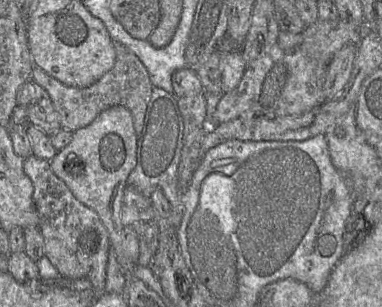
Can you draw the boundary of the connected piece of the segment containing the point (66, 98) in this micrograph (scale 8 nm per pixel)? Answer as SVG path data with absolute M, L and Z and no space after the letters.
M113 41L113 46L116 53L114 66L97 82L86 88L66 86L39 67L34 67L31 79L49 94L59 115L62 130L75 132L91 124L101 112L113 106L123 106L132 114L136 136L141 133L153 85L148 70L131 50L117 41Z

